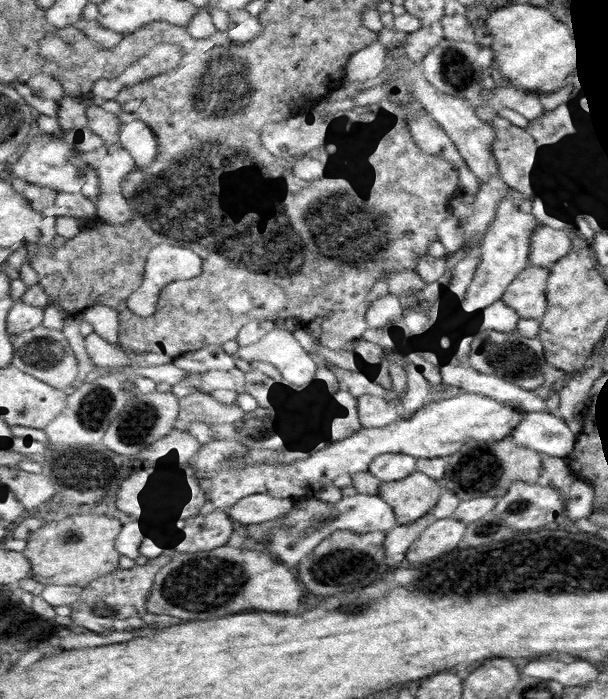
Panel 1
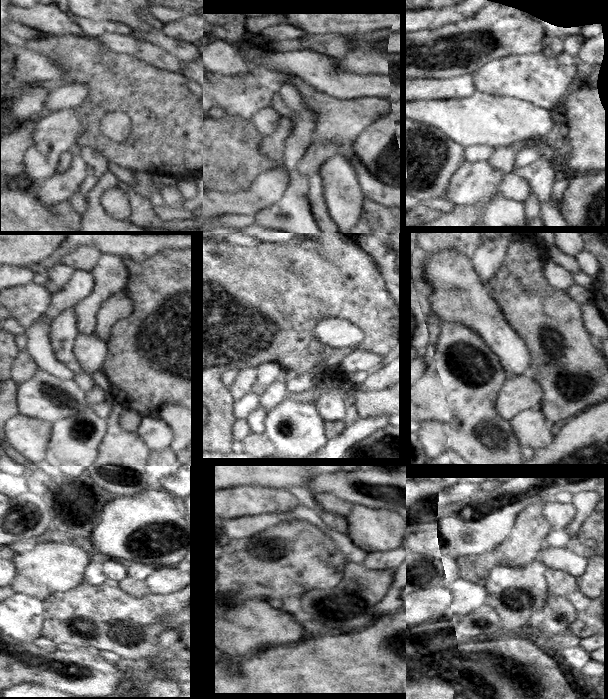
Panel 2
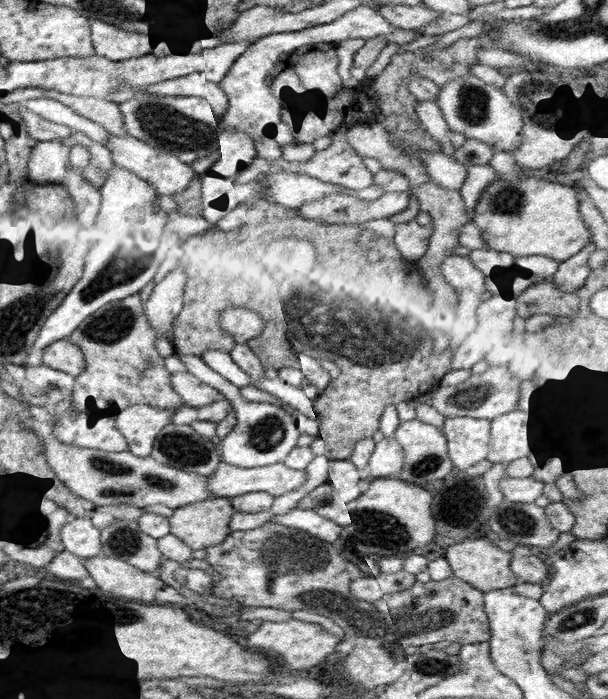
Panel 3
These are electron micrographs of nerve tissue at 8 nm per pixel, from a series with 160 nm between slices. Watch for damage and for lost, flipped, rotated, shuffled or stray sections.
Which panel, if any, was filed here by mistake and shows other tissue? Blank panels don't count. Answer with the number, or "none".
none

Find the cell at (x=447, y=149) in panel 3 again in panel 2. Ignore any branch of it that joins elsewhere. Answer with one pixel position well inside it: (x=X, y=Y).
(x=96, y=224)

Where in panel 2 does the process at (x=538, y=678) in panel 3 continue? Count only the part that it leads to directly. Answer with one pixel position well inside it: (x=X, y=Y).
(x=20, y=617)

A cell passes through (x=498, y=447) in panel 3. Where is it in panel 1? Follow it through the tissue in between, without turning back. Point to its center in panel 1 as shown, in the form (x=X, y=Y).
(x=21, y=400)

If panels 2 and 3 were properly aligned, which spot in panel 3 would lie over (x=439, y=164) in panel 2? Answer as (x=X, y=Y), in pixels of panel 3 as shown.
(x=131, y=128)

